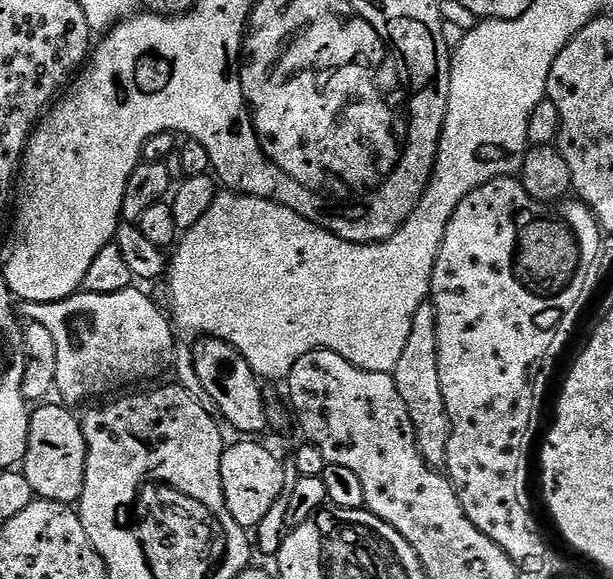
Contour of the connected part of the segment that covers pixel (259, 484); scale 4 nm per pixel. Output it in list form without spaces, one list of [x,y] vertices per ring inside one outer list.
[[[241,439],[238,445],[230,444],[221,457],[221,486],[227,511],[231,511],[231,519],[235,519],[235,523],[239,523],[246,531],[256,530],[259,519],[263,519],[263,515],[267,515],[267,511],[271,511],[271,507],[275,507],[275,503],[282,500],[287,489],[283,461],[280,461],[271,450],[264,449],[253,441],[256,440]]]

